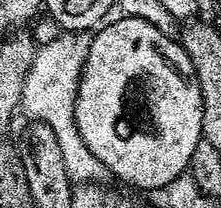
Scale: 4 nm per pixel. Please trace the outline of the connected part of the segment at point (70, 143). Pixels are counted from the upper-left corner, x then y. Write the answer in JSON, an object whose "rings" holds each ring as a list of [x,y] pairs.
{"rings":[[[61,32],[58,35],[58,38],[53,38],[50,42],[45,43],[42,41],[38,45],[27,80],[25,81],[20,109],[23,111],[23,114],[25,110],[25,114],[29,117],[29,120],[33,122],[45,122],[51,128],[51,132],[55,132],[55,140],[59,140],[59,148],[63,151],[63,162],[67,164],[67,172],[70,179],[77,184],[88,183],[89,181],[101,178],[99,176],[103,174],[103,167],[101,161],[89,151],[87,144],[83,144],[83,140],[77,131],[77,121],[73,117],[75,116],[75,106],[77,104],[77,85],[85,67],[91,38],[85,32]]]}

